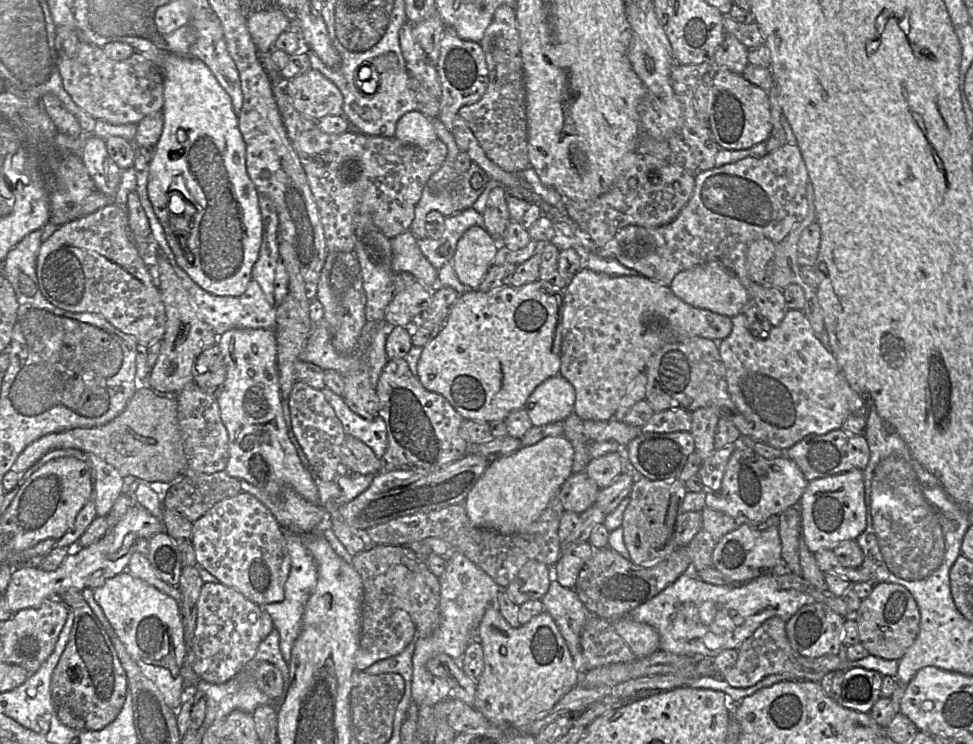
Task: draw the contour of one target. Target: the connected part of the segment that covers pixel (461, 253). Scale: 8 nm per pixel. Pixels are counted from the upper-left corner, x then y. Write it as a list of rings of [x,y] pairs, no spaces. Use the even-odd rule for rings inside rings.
[[[472,226],[466,230],[451,259],[459,281],[468,289],[478,290],[498,248],[497,240],[485,228]]]

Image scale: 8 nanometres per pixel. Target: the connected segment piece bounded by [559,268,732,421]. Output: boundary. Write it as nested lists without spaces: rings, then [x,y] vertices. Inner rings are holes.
[[[580,268],[573,277],[570,278],[564,290],[564,309],[562,322],[562,342],[561,342],[561,364],[559,374],[568,380],[575,388],[574,413],[582,419],[594,421],[607,421],[614,418],[619,403],[626,393],[632,380],[645,368],[651,357],[662,347],[668,344],[683,342],[692,337],[703,337],[713,341],[721,341],[727,338],[732,331],[732,318],[721,315],[710,310],[693,307],[678,297],[671,291],[669,286],[661,285],[642,275],[634,276],[610,276],[603,273],[596,273],[587,268]]]

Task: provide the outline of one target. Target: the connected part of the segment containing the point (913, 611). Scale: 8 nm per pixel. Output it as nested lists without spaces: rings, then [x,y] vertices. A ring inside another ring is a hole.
[[[877,582],[872,593],[861,601],[854,614],[860,643],[869,654],[883,659],[899,660],[914,643],[920,625],[920,612],[912,594],[902,585]]]

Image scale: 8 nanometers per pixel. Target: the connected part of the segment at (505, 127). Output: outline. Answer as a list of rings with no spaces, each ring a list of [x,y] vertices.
[[[499,6],[480,41],[489,83],[481,99],[463,106],[459,116],[467,123],[487,157],[502,170],[518,174],[529,166],[527,150],[526,88],[515,7]]]

